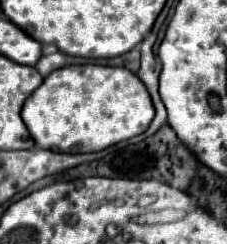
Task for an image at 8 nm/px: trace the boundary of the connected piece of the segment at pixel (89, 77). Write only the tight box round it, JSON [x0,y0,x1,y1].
[21,65,155,153]

